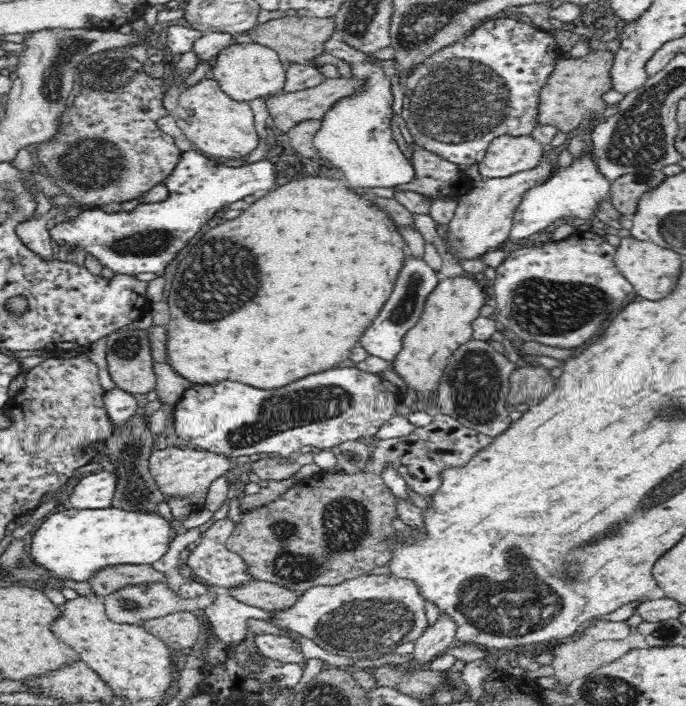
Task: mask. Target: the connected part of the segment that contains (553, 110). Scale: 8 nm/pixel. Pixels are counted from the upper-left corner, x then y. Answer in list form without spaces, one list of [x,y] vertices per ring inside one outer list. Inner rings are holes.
[[[610,50],[590,51],[582,58],[560,58],[546,81],[546,92],[542,92],[542,124],[556,126],[567,134],[576,132],[576,126],[608,108],[602,96],[612,90],[612,70],[615,55]]]

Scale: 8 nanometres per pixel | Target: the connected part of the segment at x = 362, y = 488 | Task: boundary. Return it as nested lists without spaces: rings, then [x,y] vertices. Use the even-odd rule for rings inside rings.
[[[322,470],[295,482],[276,500],[244,512],[240,522],[234,523],[225,546],[252,566],[254,579],[273,582],[302,594],[315,586],[337,585],[359,577],[392,560],[396,548],[390,546],[394,542],[392,538],[397,536],[392,522],[398,517],[396,496],[381,475]]]

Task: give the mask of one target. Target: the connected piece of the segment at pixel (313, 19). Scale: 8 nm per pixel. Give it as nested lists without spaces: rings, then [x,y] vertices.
[[[314,14],[306,16],[278,16],[265,23],[257,23],[248,33],[252,42],[273,48],[280,57],[282,64],[298,63],[313,66],[313,58],[324,51],[324,43],[333,38],[337,30],[334,17],[317,17]]]

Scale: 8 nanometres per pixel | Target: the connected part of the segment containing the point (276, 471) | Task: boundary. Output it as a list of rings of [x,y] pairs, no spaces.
[[[307,449],[301,451],[297,455],[290,456],[289,460],[280,459],[274,460],[272,458],[259,459],[251,465],[251,471],[260,477],[260,480],[284,480],[292,477],[301,466],[313,462],[314,451]]]

